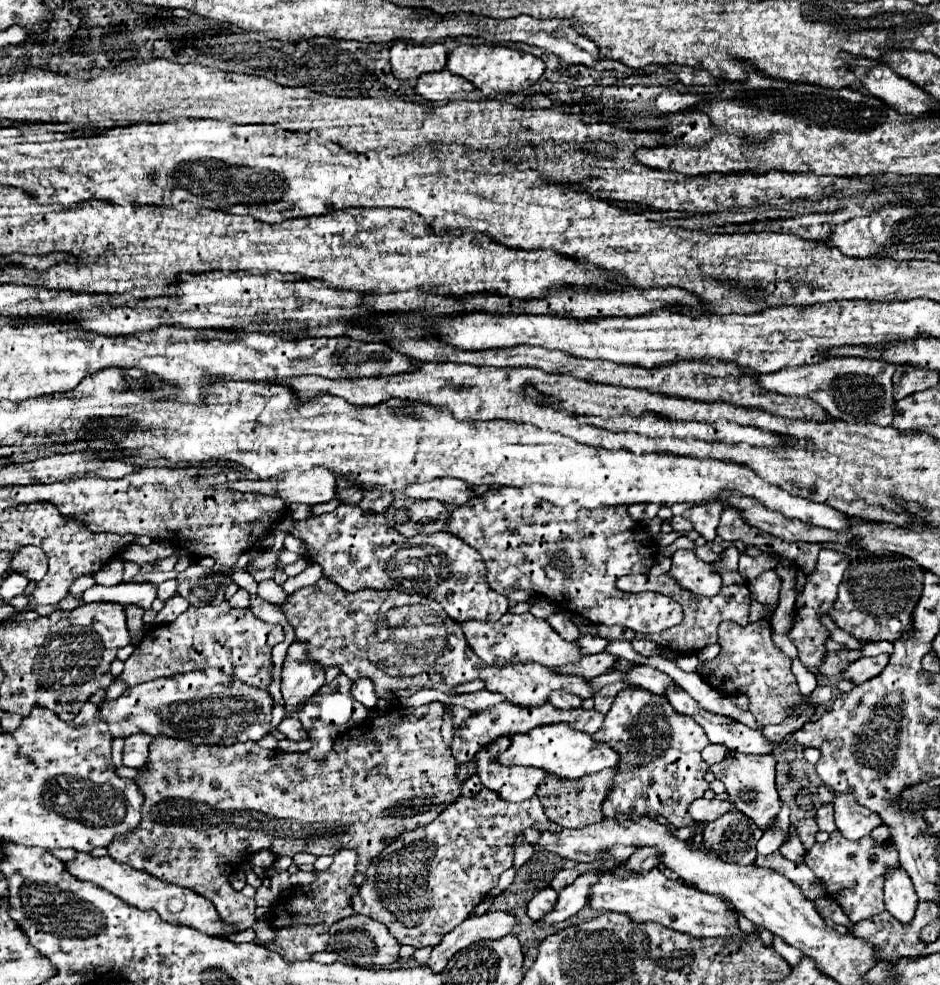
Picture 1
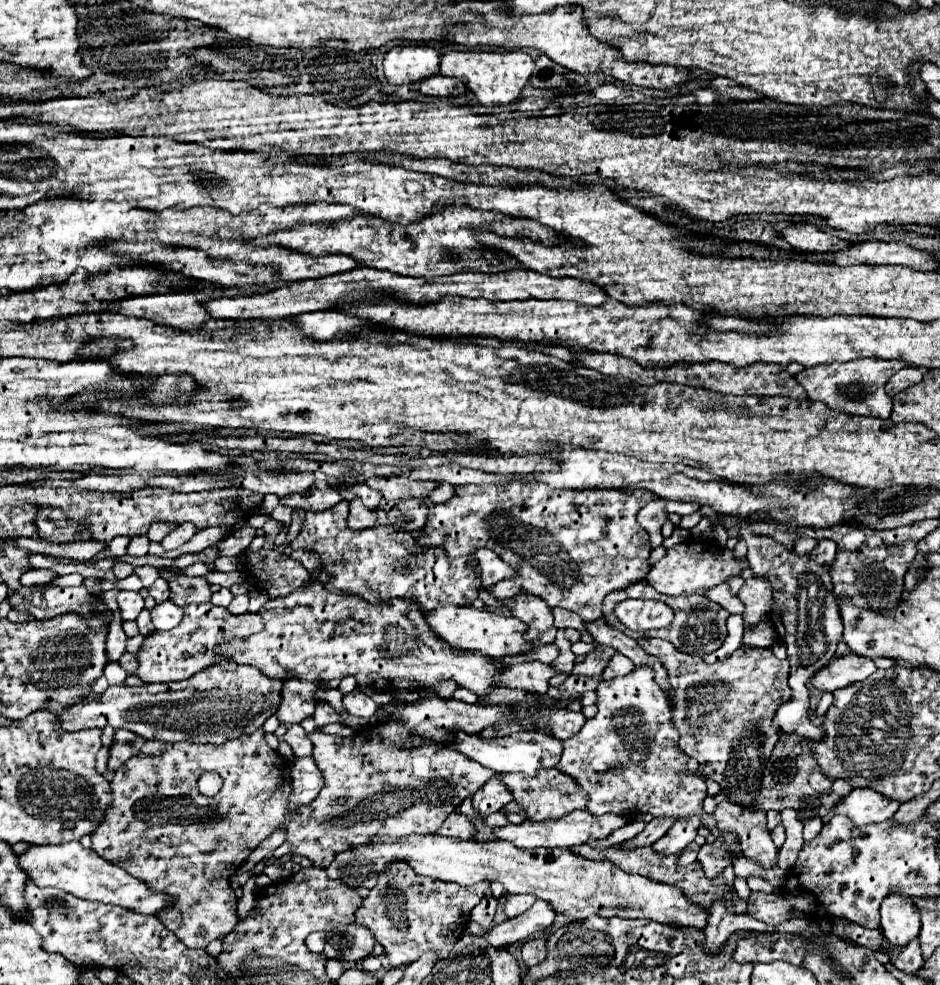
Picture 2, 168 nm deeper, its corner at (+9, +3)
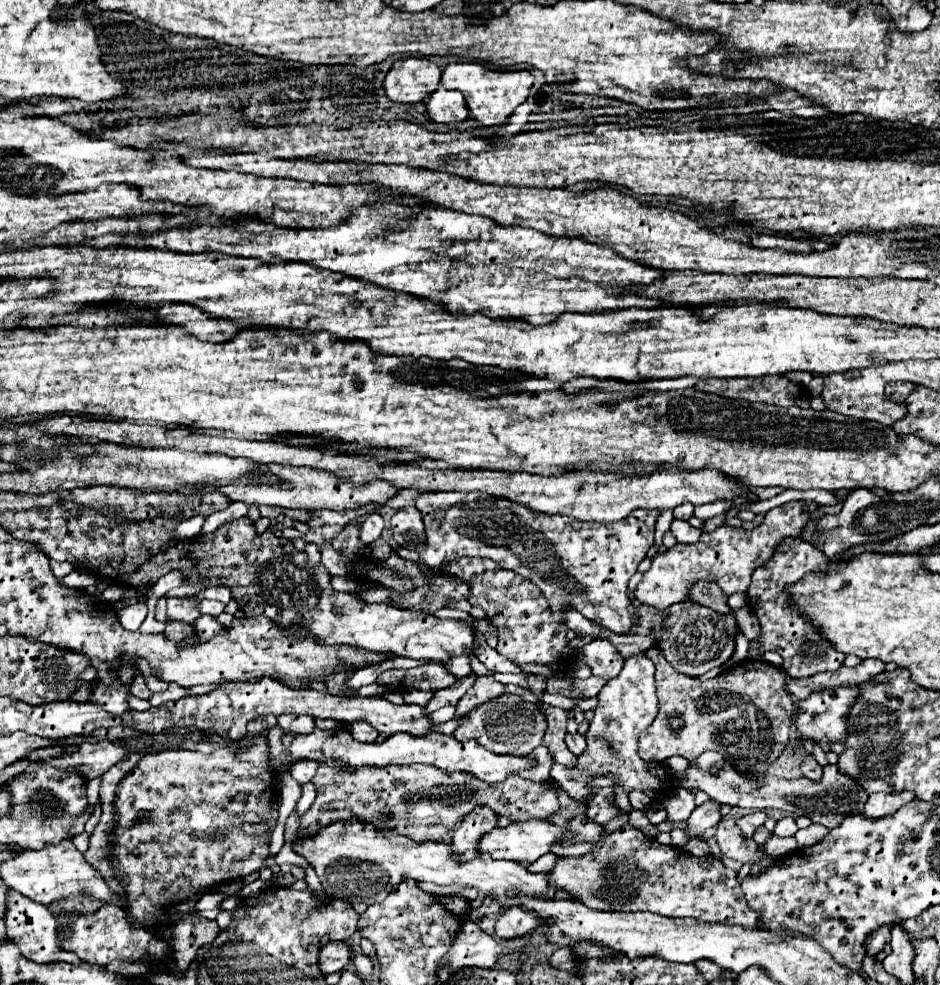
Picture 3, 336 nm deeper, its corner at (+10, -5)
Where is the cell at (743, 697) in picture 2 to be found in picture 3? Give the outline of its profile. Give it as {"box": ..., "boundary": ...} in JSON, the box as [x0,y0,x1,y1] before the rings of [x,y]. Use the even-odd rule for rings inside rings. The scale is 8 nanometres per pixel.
{"box":[639,647,795,777],"boundary":[[[657,647],[643,651],[643,655],[649,657],[657,667],[655,681],[657,681],[659,713],[653,725],[649,725],[649,729],[645,729],[645,733],[641,733],[639,737],[641,759],[663,763],[673,755],[681,755],[687,761],[697,761],[697,757],[705,751],[719,751],[723,759],[735,767],[735,771],[759,777],[767,773],[769,765],[785,751],[789,741],[789,727],[795,715],[795,703],[785,689],[787,677],[783,669],[769,665],[761,659],[745,659],[731,671],[725,671],[713,679],[699,679],[679,673],[673,665],[665,661],[665,657]]]}

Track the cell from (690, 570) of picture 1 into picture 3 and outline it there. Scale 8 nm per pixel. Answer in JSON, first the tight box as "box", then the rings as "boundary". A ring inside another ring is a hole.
{"box":[635,501,817,609],"boundary":[[[789,501],[765,513],[761,525],[751,531],[717,527],[713,533],[703,533],[701,539],[693,545],[675,545],[667,549],[663,555],[655,555],[651,569],[643,575],[639,587],[635,589],[635,599],[657,609],[667,609],[673,603],[681,603],[689,599],[689,591],[699,581],[717,583],[723,593],[733,595],[737,591],[747,591],[751,583],[751,573],[755,565],[763,563],[769,553],[773,553],[773,545],[781,537],[801,537],[801,529],[807,525],[809,515],[817,509],[815,501]]]}

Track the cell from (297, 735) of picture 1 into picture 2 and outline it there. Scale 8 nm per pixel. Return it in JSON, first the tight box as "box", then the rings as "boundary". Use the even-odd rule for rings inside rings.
{"box":[284,725,312,757],"boundary":[[[292,725],[286,731],[284,741],[292,747],[296,757],[310,757],[312,755],[312,741],[308,739],[308,735],[304,733],[304,729],[300,725]]]}

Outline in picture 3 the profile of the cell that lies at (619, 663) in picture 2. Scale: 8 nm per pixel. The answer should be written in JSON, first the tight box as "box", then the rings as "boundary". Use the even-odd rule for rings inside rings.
{"box":[577,639,623,679],"boundary":[[[595,639],[591,643],[587,643],[577,657],[591,667],[593,675],[601,677],[601,679],[611,679],[615,675],[621,673],[623,669],[623,657],[615,651],[615,647],[611,645],[611,641],[607,639]]]}

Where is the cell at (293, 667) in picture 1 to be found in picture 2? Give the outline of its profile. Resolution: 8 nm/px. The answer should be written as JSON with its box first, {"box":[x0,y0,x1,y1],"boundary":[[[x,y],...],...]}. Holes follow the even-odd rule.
{"box":[276,679,316,727],"boundary":[[[288,679],[284,681],[284,693],[282,693],[282,703],[278,707],[276,717],[280,723],[286,727],[294,723],[302,723],[306,717],[314,715],[314,695],[316,695],[316,685],[300,679]]]}

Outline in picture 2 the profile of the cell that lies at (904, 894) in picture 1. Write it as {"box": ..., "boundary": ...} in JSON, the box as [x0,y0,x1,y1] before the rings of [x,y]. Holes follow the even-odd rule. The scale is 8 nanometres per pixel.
{"box":[882,895,920,947],"boundary":[[[890,895],[882,907],[882,933],[892,947],[906,947],[920,933],[920,917],[908,897]]]}

